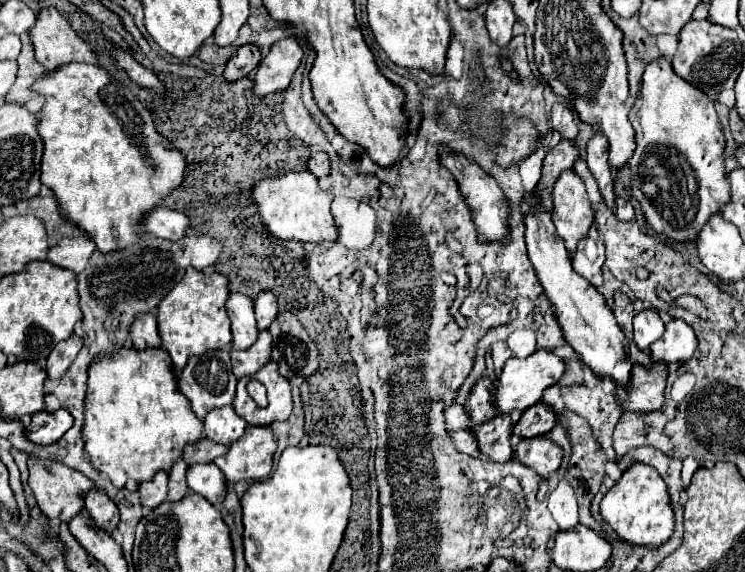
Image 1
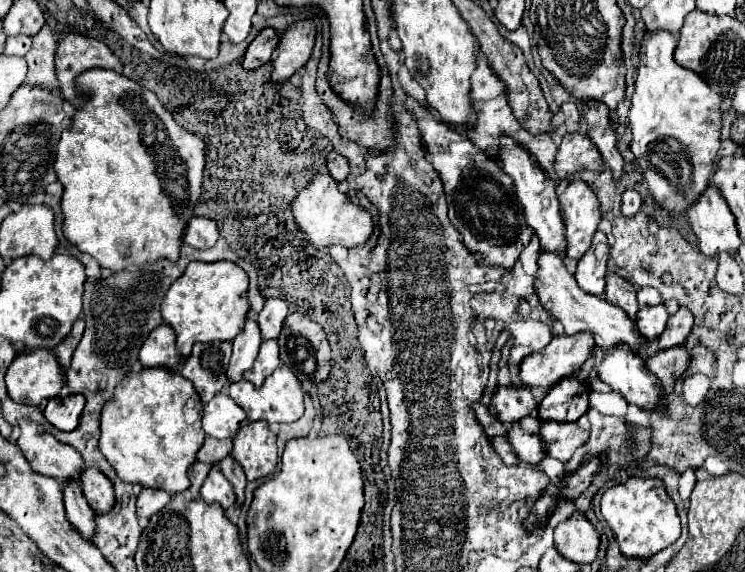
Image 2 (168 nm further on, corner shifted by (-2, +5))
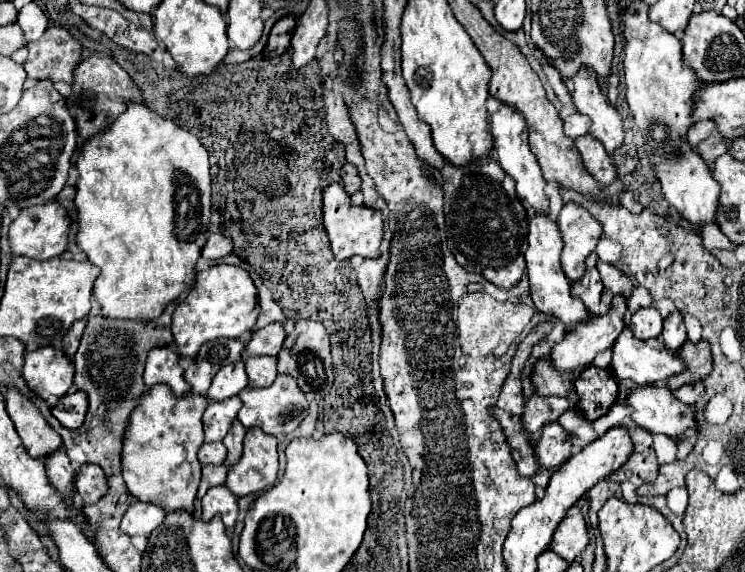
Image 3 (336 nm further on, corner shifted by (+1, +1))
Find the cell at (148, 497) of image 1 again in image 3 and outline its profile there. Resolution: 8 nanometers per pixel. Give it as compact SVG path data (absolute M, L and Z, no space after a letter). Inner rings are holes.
M133 502L123 520L121 520L121 530L129 536L149 536L165 518L165 510L155 506L155 504L147 504L147 502Z

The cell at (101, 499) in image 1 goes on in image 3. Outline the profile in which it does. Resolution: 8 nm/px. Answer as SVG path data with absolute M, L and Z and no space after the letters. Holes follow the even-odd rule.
M83 464L75 474L75 490L83 506L91 506L107 494L107 478L95 464Z

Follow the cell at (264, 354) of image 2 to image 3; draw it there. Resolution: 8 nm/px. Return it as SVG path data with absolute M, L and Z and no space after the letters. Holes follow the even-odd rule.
M253 356L245 360L249 388L265 388L277 376L277 360L273 356Z

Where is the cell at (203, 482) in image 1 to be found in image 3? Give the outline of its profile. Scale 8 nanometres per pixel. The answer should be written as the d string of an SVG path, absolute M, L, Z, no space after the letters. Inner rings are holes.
M225 484L213 486L207 490L207 494L201 500L203 506L203 520L211 520L215 514L221 514L223 524L227 528L235 526L237 520L237 496L233 496L231 490L227 490Z

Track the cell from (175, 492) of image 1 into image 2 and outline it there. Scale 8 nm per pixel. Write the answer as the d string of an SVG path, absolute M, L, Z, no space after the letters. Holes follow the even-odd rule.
M194 462L194 464L190 466L190 470L188 470L188 478L190 478L190 482L192 482L192 486L190 486L190 494L192 494L194 500L200 498L200 488L202 488L204 478L208 476L210 468L212 468L212 466L208 466L208 464L204 464L204 462Z

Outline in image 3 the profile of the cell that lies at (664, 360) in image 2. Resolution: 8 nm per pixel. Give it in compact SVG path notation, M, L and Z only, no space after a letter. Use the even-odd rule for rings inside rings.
M687 340L679 350L679 358L683 360L685 370L669 376L669 380L667 380L669 390L677 390L683 384L695 384L711 372L711 350L705 340L701 340L697 344Z

